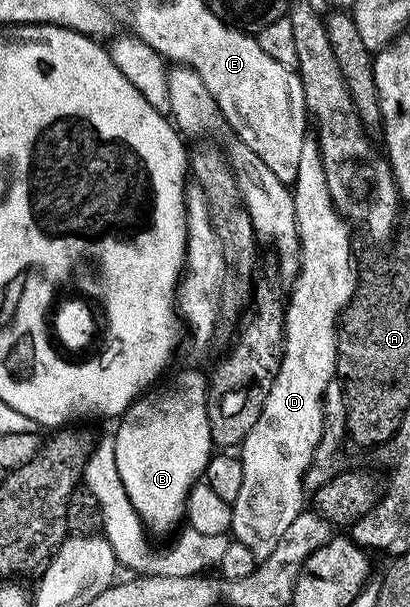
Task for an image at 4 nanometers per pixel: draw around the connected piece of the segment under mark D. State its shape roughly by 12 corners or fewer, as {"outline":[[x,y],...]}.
{"outline":[[314,137],[293,195],[281,366],[239,448],[232,537],[258,561],[303,477],[355,297],[352,231]]}

